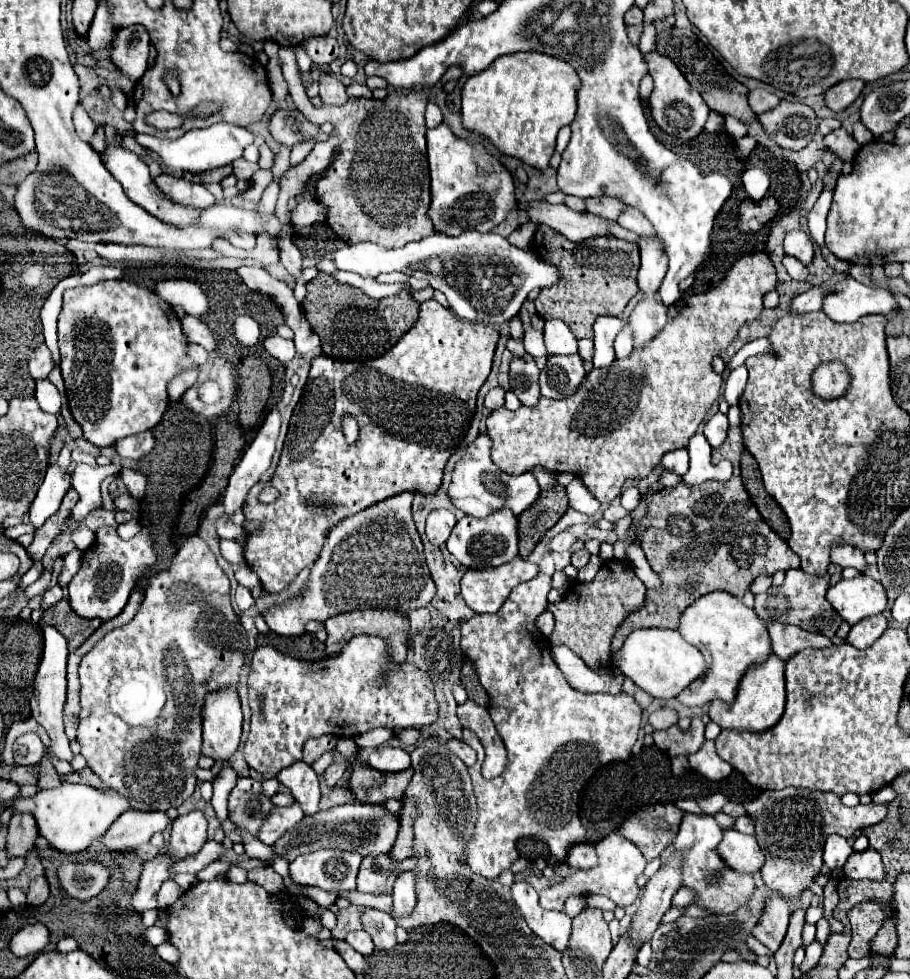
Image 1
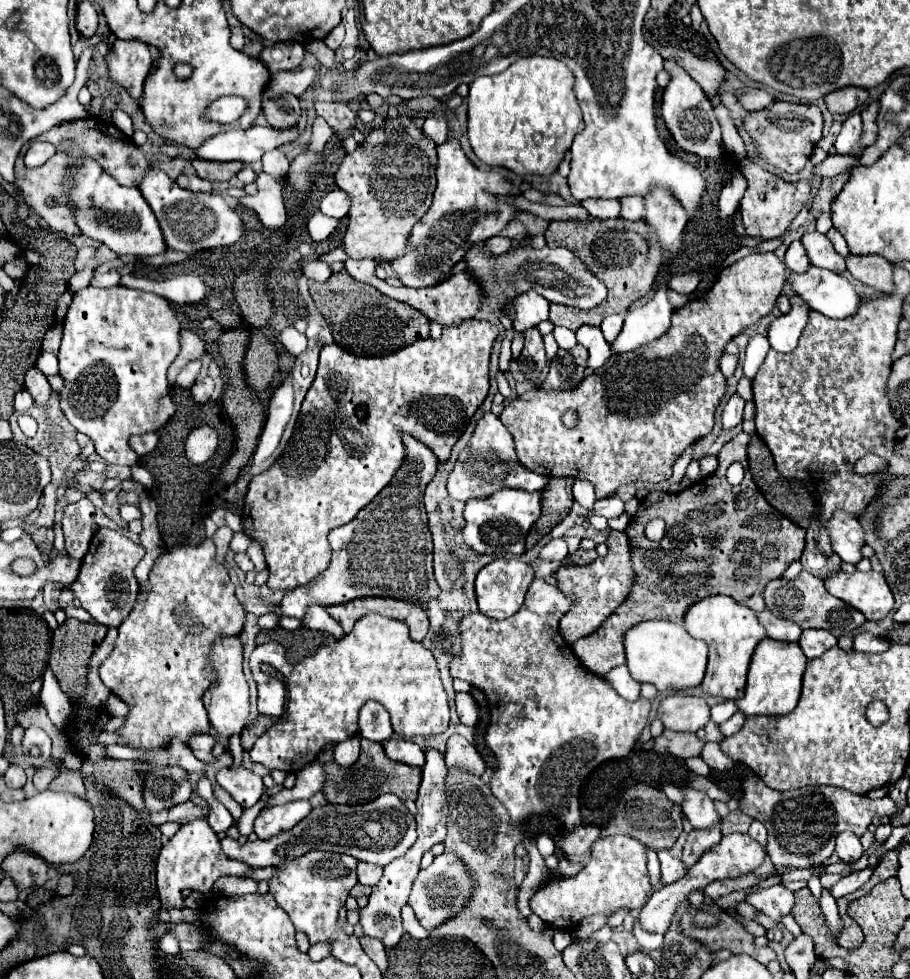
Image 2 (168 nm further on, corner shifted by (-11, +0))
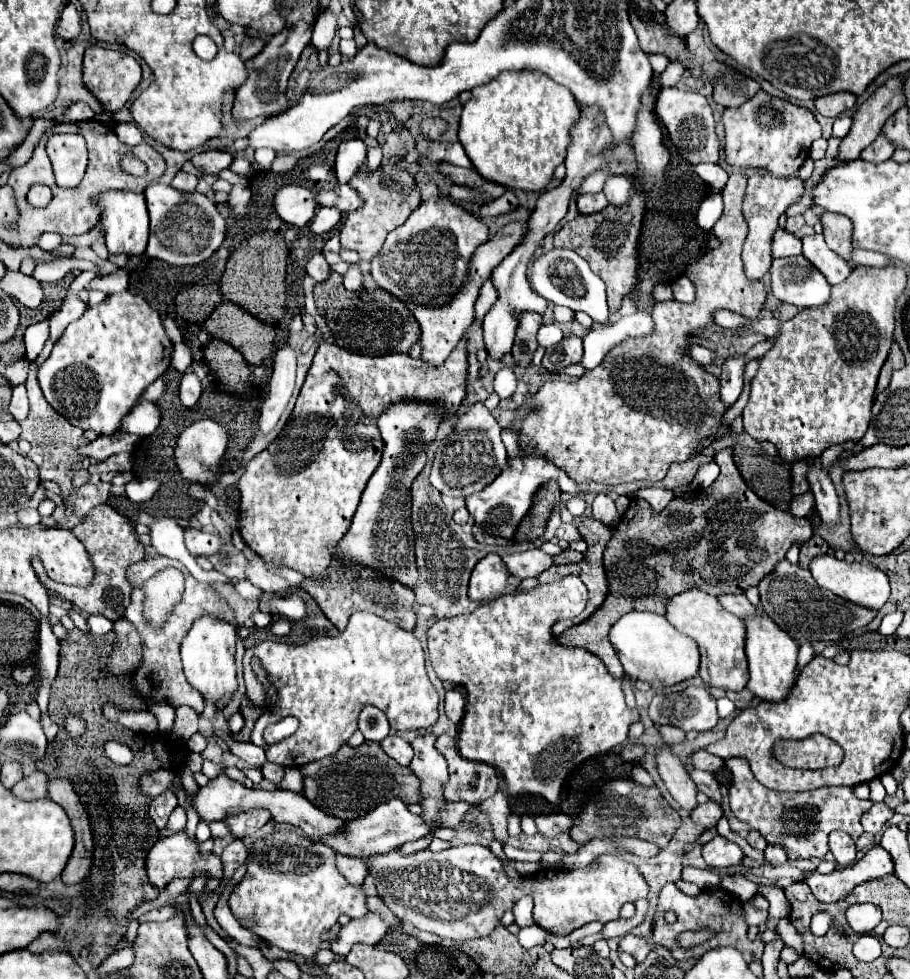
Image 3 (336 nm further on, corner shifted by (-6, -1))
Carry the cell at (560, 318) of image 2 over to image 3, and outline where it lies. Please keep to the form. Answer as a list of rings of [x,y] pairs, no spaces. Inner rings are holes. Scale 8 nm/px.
[[[635,190],[631,196],[631,202],[627,208],[615,208],[607,206],[603,212],[583,216],[579,214],[575,220],[567,222],[557,234],[555,234],[555,246],[571,248],[575,250],[583,260],[589,262],[593,272],[607,284],[607,302],[609,312],[617,312],[623,304],[623,298],[631,294],[639,280],[639,236],[643,226],[643,214],[645,214],[645,196],[643,192]]]

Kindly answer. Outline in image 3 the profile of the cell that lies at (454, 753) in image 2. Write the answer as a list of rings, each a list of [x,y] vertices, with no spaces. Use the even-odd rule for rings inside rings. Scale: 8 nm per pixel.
[[[439,736],[435,748],[447,758],[449,764],[449,782],[445,784],[447,800],[477,804],[499,790],[499,776],[495,768],[483,762],[471,762],[463,758],[453,738]]]

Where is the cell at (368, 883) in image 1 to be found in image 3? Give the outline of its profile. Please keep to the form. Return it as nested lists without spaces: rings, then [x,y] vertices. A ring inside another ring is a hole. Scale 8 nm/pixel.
[[[337,854],[337,868],[355,886],[363,886],[365,878],[369,874],[369,868],[367,868],[365,860],[351,858],[351,856],[343,856],[343,854]]]

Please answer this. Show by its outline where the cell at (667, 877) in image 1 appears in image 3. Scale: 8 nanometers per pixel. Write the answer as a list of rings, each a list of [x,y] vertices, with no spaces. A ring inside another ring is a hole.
[[[709,800],[707,804],[701,804],[695,808],[695,812],[691,812],[691,820],[699,826],[703,826],[705,830],[717,826],[719,818],[723,816],[723,810],[719,804],[715,804],[713,800]]]

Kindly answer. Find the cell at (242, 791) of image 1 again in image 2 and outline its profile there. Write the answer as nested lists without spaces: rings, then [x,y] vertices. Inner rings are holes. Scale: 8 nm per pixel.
[[[226,767],[216,773],[216,781],[246,809],[254,805],[262,793],[262,777],[244,767]]]

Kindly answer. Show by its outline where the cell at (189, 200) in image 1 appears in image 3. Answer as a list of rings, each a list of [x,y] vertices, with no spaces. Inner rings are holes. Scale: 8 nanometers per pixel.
[[[179,172],[179,174],[173,178],[171,186],[177,188],[177,190],[183,190],[183,192],[193,192],[193,190],[197,188],[197,182],[199,182],[197,176],[187,174],[187,172]]]

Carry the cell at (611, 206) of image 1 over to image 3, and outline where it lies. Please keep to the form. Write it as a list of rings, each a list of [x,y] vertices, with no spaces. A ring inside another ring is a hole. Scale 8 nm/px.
[[[583,194],[577,196],[577,208],[581,214],[595,214],[607,208],[607,198],[601,194]]]

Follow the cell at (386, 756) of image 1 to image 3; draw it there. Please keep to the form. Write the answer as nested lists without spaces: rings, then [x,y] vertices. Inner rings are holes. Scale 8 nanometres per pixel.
[[[387,736],[385,740],[381,740],[381,748],[401,766],[409,766],[413,760],[413,748],[409,742],[405,742],[399,736]]]

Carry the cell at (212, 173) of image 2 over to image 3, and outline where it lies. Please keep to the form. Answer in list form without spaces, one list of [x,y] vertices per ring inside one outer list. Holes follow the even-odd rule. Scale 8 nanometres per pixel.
[[[207,150],[207,152],[199,152],[191,156],[191,164],[195,168],[199,168],[203,174],[213,174],[213,176],[229,168],[231,162],[233,162],[233,154],[219,152],[219,150]]]

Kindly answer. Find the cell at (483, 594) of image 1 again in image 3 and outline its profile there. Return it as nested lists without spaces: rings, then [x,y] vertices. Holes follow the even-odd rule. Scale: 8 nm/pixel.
[[[489,554],[483,560],[477,562],[477,566],[471,572],[469,582],[469,598],[473,602],[487,602],[501,594],[505,594],[511,574],[503,566],[501,556]]]

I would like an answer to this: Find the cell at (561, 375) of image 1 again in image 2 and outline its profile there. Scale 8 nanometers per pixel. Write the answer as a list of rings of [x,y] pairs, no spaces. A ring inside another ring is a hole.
[[[576,345],[572,349],[558,349],[556,359],[550,363],[550,371],[542,389],[572,389],[584,379],[588,361],[588,349],[584,345]]]

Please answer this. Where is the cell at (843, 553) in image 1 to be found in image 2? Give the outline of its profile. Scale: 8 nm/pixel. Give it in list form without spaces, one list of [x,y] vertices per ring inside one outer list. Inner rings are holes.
[[[836,511],[826,525],[834,553],[838,553],[840,559],[846,563],[858,563],[862,559],[860,547],[864,545],[864,531],[854,515],[846,511]]]

